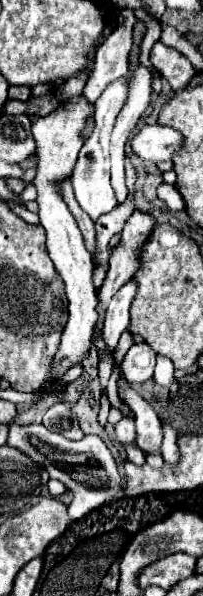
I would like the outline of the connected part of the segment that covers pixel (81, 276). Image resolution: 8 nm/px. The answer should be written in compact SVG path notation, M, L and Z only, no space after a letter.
M77 96L77 98L63 102L57 112L53 112L45 118L35 118L33 126L31 126L35 144L37 144L37 176L33 180L33 186L39 192L39 218L41 218L41 226L47 232L49 256L51 256L59 276L65 282L65 294L69 300L69 322L63 330L61 344L53 356L51 374L39 388L41 398L63 396L67 382L61 382L61 376L75 364L81 364L89 356L89 350L93 348L93 334L95 334L95 322L97 322L93 262L91 262L91 254L85 250L83 236L77 228L77 222L75 222L73 214L69 212L65 200L61 198L61 182L71 174L71 170L75 166L77 154L83 146L79 132L85 128L85 120L91 112L93 112L93 104L87 102L83 96Z

